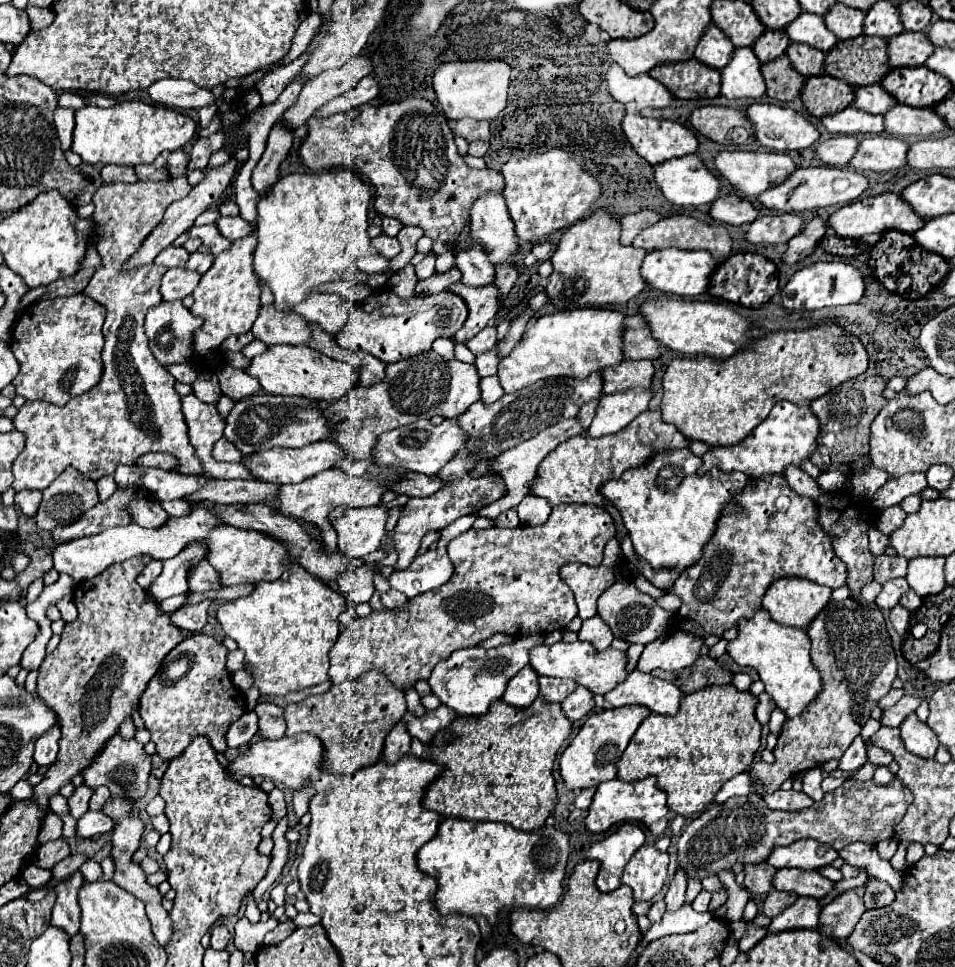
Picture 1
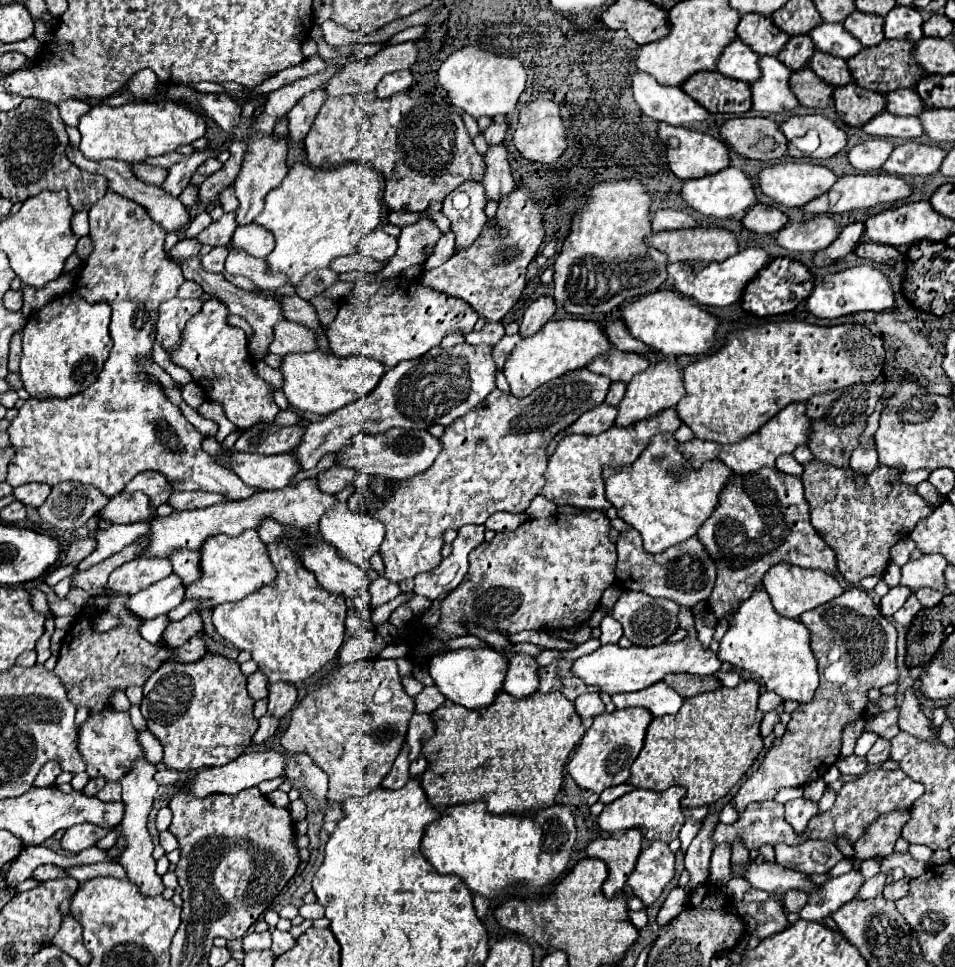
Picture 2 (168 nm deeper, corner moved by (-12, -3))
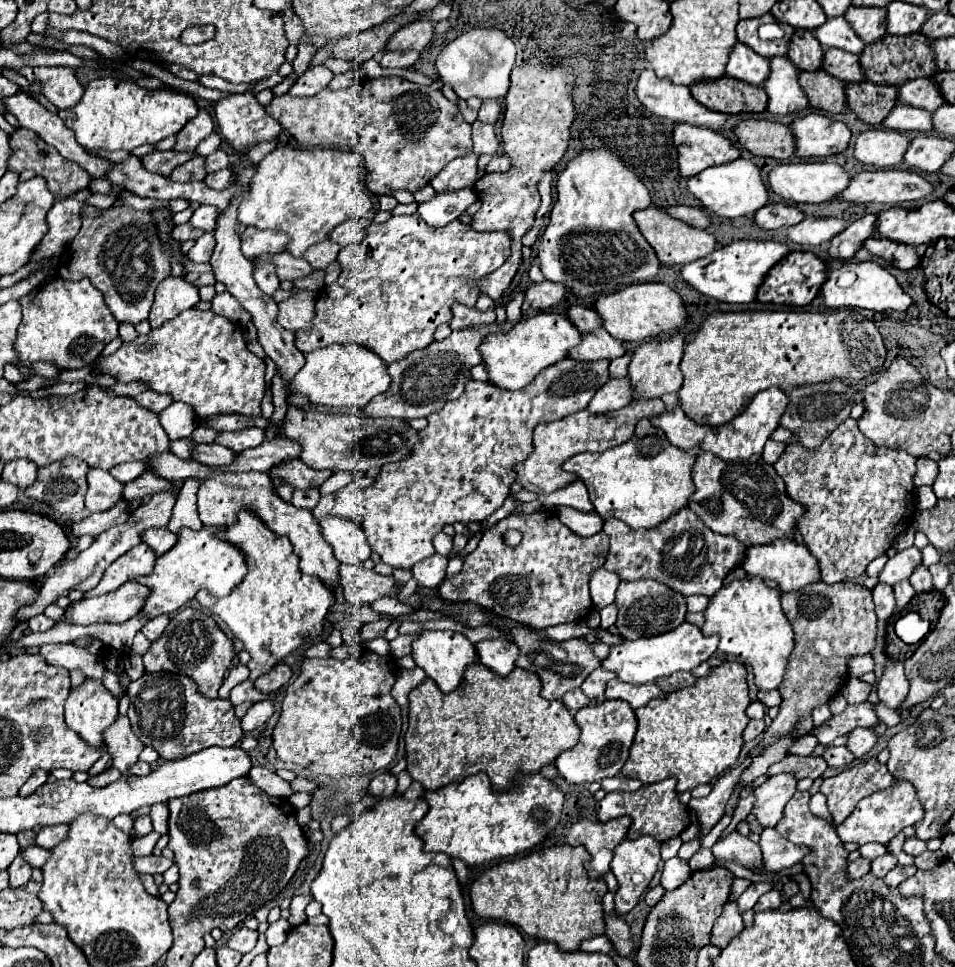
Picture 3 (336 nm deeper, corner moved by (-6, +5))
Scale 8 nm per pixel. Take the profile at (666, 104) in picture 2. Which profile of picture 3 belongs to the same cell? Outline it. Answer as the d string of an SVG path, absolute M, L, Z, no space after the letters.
M644 70L638 78L638 86L636 86L636 96L638 100L656 116L662 118L670 118L672 122L686 122L686 124L694 124L694 126L704 126L704 128L712 128L712 130L722 130L728 116L722 112L714 112L704 108L698 100L694 100L690 88L686 86L678 86L672 84L670 80L660 80L654 70Z

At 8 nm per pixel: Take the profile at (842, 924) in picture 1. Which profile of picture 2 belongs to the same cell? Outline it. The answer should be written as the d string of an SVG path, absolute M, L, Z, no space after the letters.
M884 872L876 874L874 878L870 878L870 880L866 880L866 882L862 884L856 900L872 900L872 898L876 898L878 894L882 894L884 884L886 884L886 874L884 874Z

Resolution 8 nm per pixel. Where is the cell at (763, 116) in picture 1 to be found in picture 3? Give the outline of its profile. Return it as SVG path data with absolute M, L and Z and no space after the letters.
M812 112L792 122L796 134L796 156L798 158L826 158L840 154L848 148L850 128L844 122L836 122L824 114Z

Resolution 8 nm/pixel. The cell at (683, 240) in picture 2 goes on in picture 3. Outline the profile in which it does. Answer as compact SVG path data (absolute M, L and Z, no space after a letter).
M650 204L650 208L636 210L634 220L636 220L642 236L654 248L660 264L664 264L664 266L694 262L694 260L698 260L702 256L708 256L716 248L716 240L714 240L712 234L708 234L704 230L698 230L698 228L692 228L692 226L684 224L682 220L676 220L676 218L668 216L662 208L658 208L654 204Z

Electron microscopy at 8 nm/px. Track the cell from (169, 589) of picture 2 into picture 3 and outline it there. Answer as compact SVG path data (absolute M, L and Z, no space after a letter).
M128 582L128 584L122 584L116 592L108 592L108 594L102 594L102 596L72 602L72 606L66 608L66 612L62 616L62 622L66 622L66 624L84 624L84 626L86 624L96 624L96 622L98 624L120 624L120 622L126 622L128 618L138 614L138 610L146 602L146 596L148 596L146 586Z

